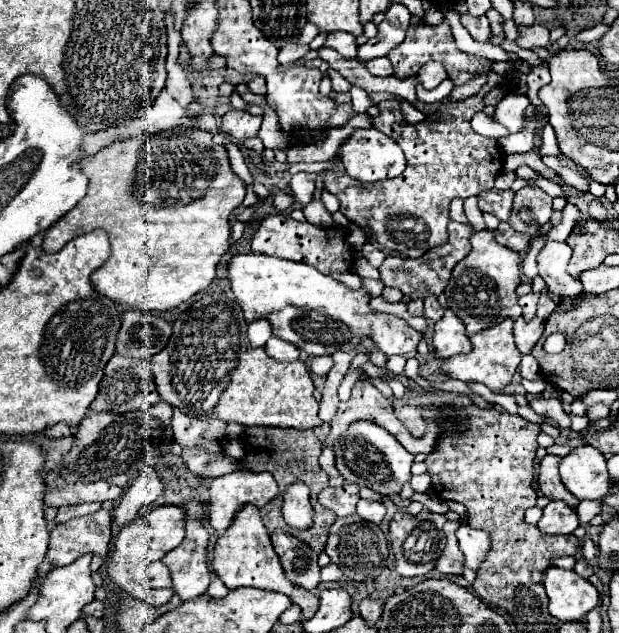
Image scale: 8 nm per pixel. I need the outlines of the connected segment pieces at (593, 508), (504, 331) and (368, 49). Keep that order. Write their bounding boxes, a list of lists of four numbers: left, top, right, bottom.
[[576,500,602,524],[442,318,520,392],[358,4,410,60]]

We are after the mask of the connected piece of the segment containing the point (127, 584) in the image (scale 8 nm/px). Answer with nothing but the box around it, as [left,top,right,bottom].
[108,504,184,606]

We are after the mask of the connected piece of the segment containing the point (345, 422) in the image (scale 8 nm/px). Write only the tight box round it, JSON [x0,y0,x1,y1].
[324,382,438,454]

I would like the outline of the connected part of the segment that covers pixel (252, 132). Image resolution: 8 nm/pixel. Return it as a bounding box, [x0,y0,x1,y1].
[222,110,262,140]

